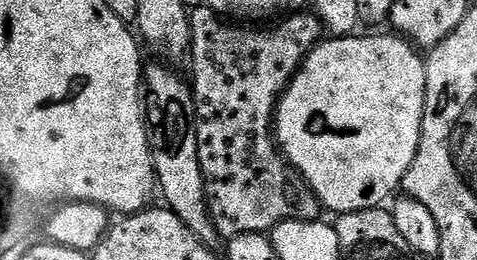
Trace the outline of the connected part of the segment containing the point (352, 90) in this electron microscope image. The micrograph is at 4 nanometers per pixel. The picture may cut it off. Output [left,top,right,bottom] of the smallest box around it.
[274,35,426,215]

